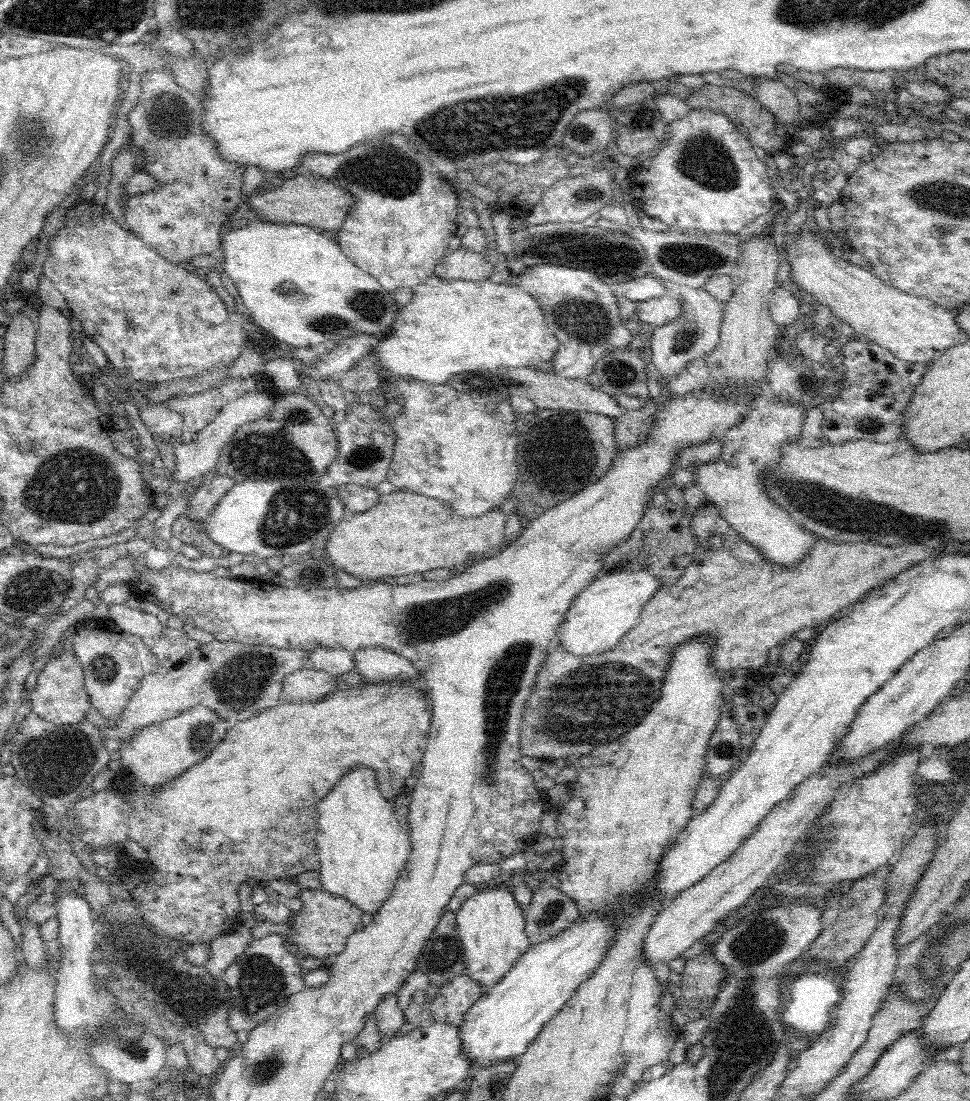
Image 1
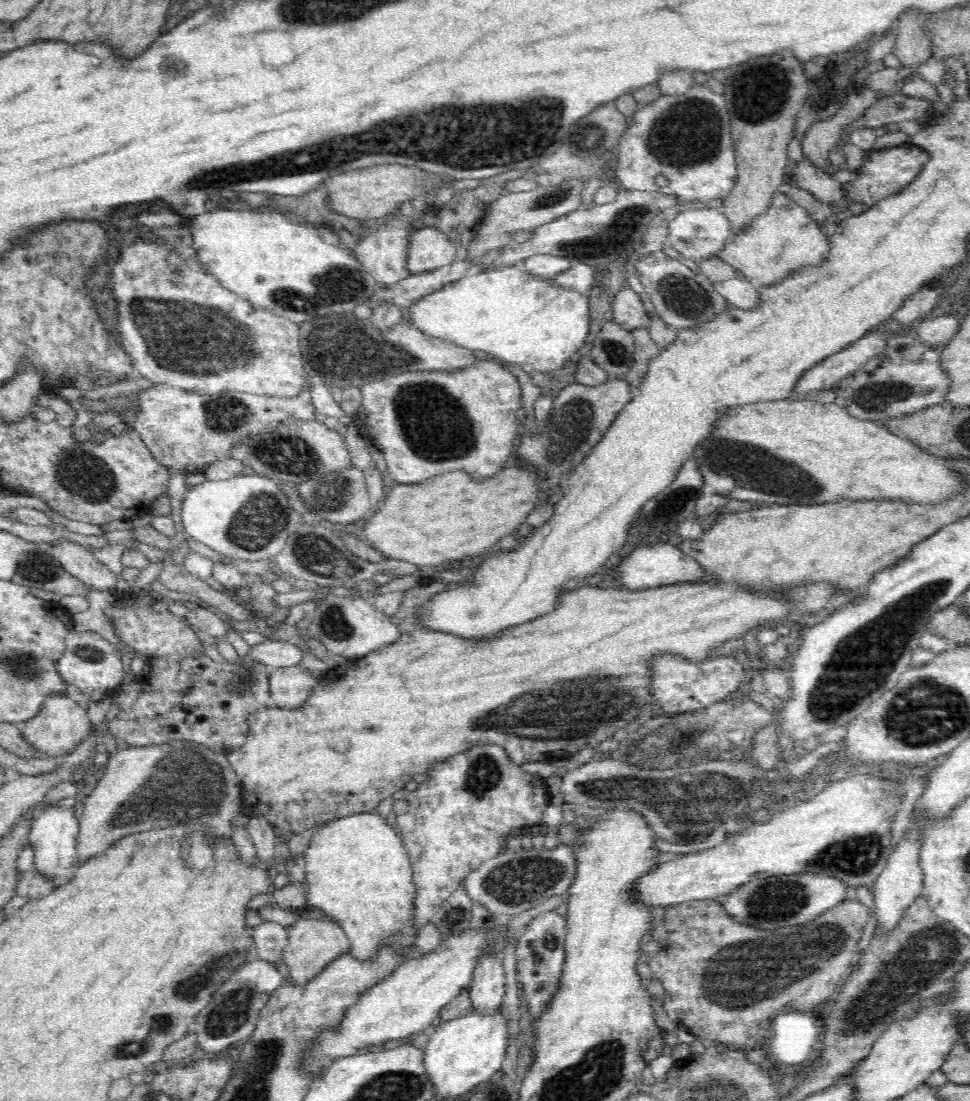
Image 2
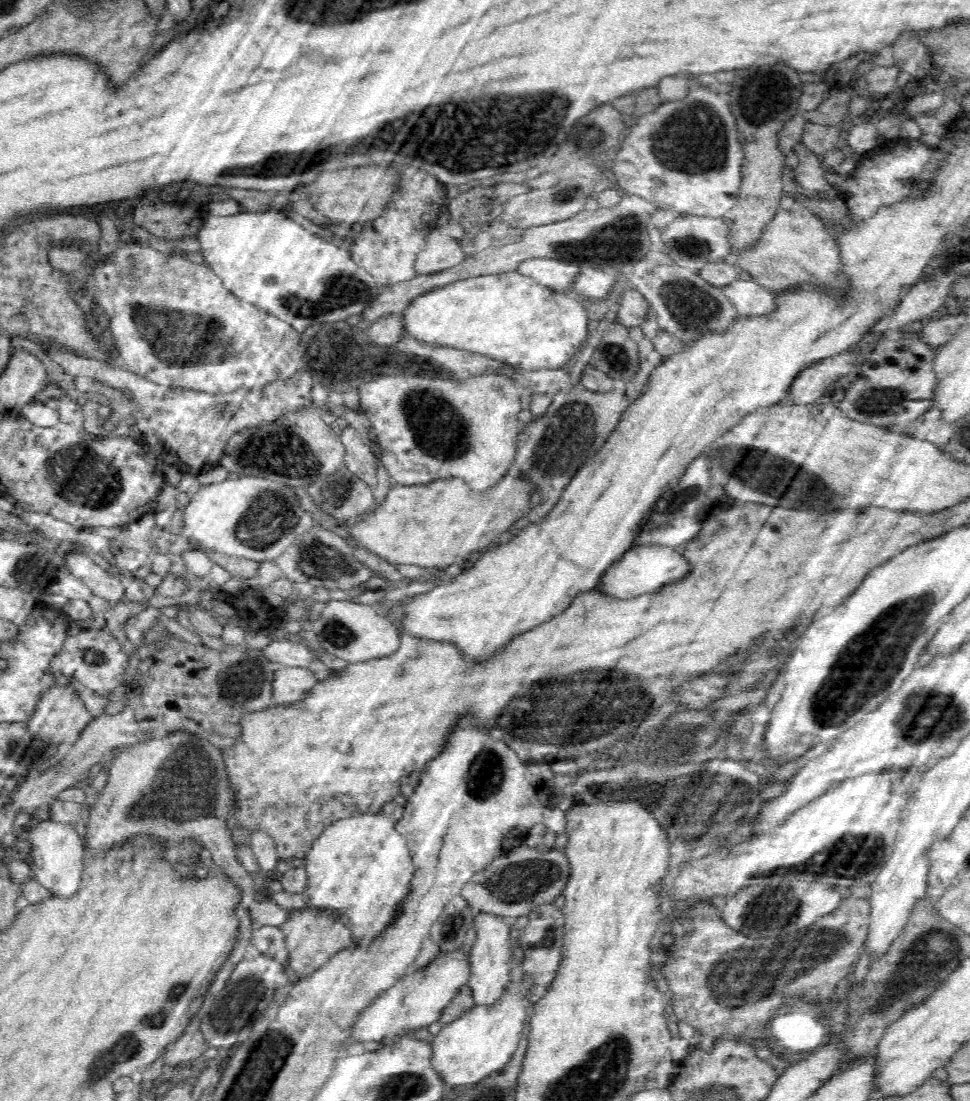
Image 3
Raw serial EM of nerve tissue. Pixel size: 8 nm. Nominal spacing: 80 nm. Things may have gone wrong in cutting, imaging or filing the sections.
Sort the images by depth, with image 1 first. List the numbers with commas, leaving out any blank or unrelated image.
1, 3, 2

